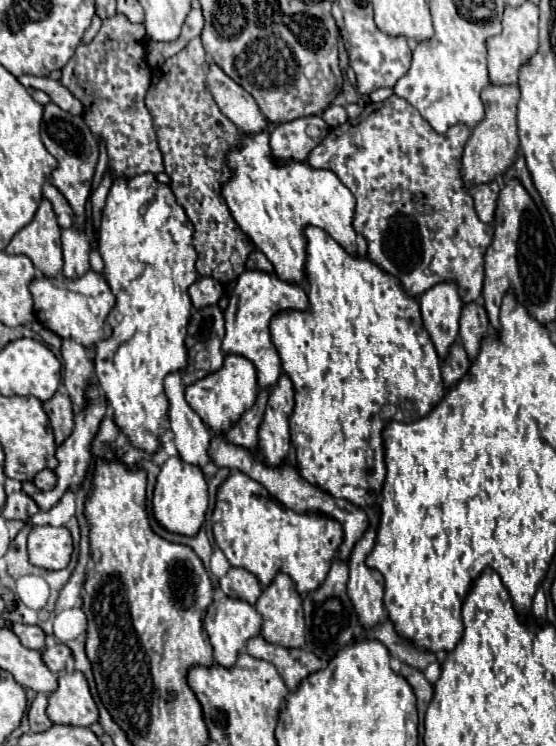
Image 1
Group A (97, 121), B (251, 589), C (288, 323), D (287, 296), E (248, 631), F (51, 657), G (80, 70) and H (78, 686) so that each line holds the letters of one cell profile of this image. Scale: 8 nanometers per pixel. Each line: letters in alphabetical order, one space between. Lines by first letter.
A G
B
C
D
E
F
H

